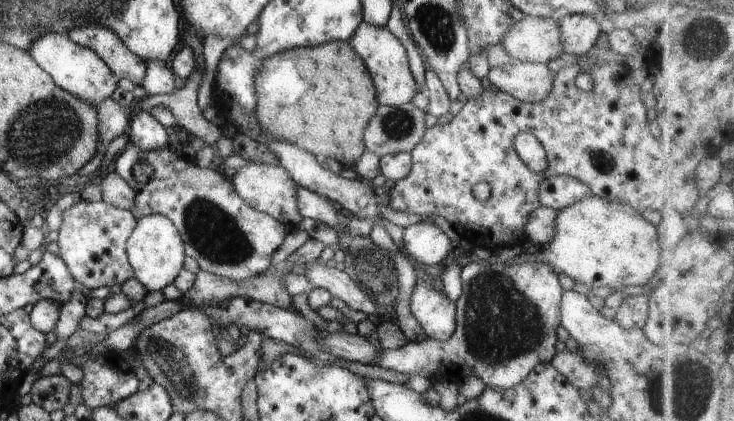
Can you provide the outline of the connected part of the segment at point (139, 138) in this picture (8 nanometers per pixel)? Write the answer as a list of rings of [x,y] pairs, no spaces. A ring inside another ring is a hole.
[[[141,108],[132,115],[127,134],[136,147],[145,151],[166,148],[172,140],[170,131],[150,111]]]

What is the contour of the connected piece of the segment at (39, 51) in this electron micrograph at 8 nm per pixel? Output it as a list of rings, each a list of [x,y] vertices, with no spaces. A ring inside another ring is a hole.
[[[45,33],[32,42],[30,56],[50,75],[56,86],[69,92],[77,99],[90,103],[97,108],[118,87],[118,79],[112,74],[108,65],[92,49],[72,42],[67,34]]]

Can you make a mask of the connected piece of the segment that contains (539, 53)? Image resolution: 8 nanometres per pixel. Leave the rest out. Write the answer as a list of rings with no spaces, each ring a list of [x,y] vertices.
[[[525,15],[508,29],[501,45],[516,61],[557,66],[564,54],[560,21]]]

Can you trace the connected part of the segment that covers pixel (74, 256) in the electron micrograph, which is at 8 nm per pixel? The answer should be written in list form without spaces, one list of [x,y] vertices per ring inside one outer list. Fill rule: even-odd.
[[[81,200],[63,211],[63,223],[59,228],[58,255],[66,263],[76,283],[88,290],[99,286],[123,285],[134,277],[127,257],[126,241],[137,220],[130,209],[119,209],[104,201]]]

